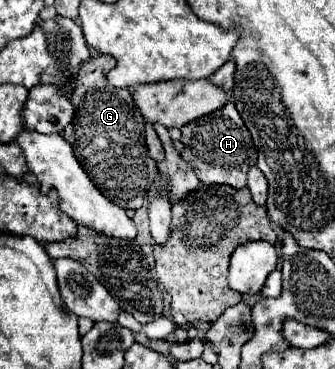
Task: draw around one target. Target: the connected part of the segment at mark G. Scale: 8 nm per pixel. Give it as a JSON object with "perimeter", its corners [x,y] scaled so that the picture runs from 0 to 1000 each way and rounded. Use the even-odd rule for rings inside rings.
{"perimeter":[[[325,149],[278,154],[236,187],[230,236],[212,279],[224,290],[224,322],[182,366],[206,377],[224,425],[254,453],[284,507],[367,566],[415,566],[451,512],[469,442],[439,420],[433,398],[433,322],[415,312],[385,241],[349,241],[319,225],[319,198],[343,182],[343,160]]]}

